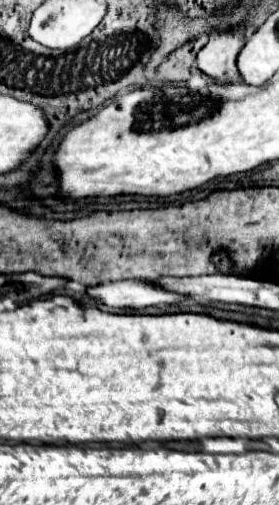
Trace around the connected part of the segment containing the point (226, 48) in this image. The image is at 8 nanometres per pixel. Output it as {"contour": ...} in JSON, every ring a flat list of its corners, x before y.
{"contour":[[234,30,234,32,212,32,210,34,210,42,198,52,198,68,202,72,206,72,208,76,212,78,224,78,224,74,228,70,236,70,236,56,238,56,238,50,242,48,244,44,244,30]]}

